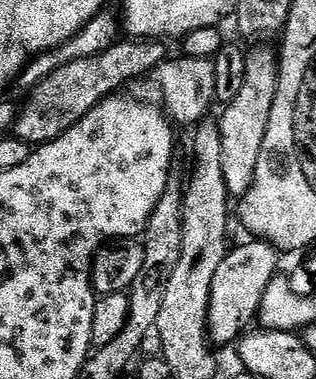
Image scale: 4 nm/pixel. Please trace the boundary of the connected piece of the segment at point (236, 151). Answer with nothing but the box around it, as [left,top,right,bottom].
[218,48,279,198]

